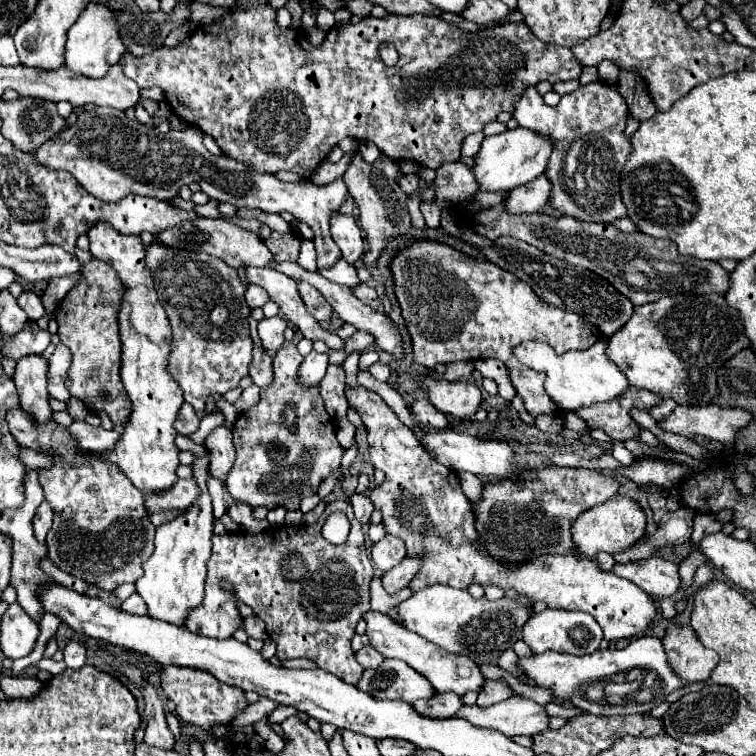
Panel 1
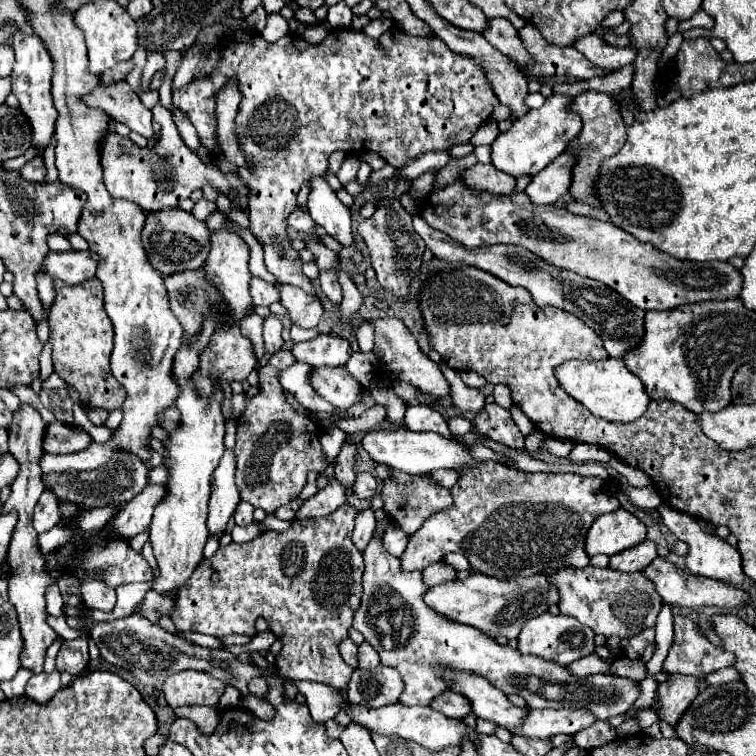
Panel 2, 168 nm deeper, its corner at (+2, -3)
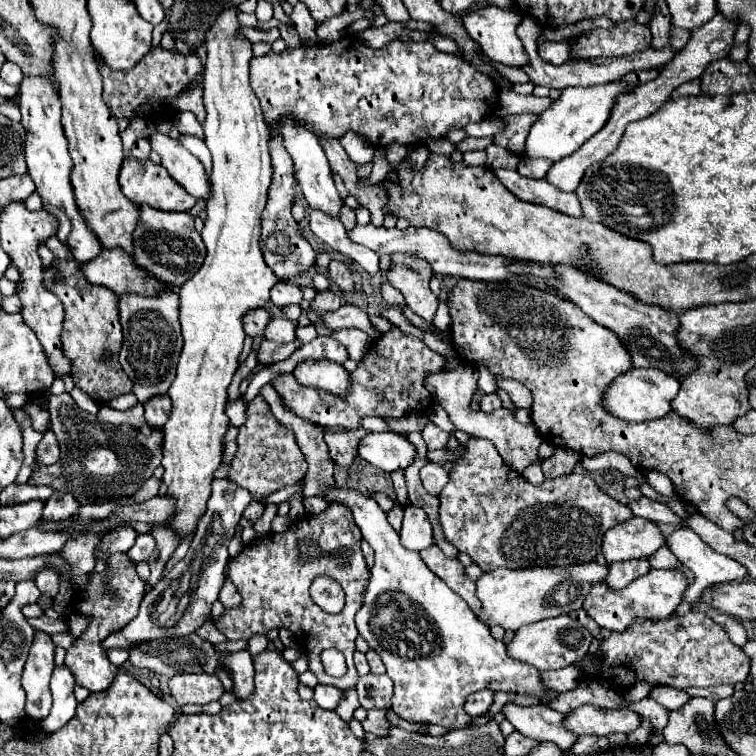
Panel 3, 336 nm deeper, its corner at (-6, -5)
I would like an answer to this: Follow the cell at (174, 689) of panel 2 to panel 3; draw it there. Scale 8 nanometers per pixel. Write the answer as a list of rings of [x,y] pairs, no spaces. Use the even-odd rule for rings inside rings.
[[[175,674],[169,678],[171,696],[179,706],[183,704],[209,704],[219,700],[225,688],[213,674]]]

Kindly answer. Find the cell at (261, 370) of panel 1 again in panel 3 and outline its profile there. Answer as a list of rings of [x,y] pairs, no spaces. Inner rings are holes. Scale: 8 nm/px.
[[[255,308],[255,310],[249,310],[245,316],[243,316],[243,328],[245,328],[245,334],[249,336],[261,336],[265,326],[269,324],[271,316],[267,314],[265,308]]]

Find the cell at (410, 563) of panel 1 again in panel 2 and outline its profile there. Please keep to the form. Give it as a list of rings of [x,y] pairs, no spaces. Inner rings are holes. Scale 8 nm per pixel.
[[[483,462],[467,472],[459,472],[459,476],[459,484],[451,488],[455,500],[453,508],[447,512],[435,512],[435,516],[431,516],[423,528],[409,538],[409,546],[401,558],[401,570],[425,570],[431,564],[441,562],[449,552],[461,552],[475,572],[497,580],[515,580],[555,572],[567,566],[585,568],[589,564],[589,556],[585,554],[587,528],[591,528],[591,522],[599,514],[607,514],[620,507],[616,497],[603,492],[603,480],[591,476],[523,472],[495,462]]]

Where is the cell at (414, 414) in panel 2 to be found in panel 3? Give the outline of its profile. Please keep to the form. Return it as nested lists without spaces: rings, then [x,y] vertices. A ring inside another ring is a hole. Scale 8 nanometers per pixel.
[[[433,422],[425,426],[423,430],[423,440],[427,444],[427,450],[441,450],[447,446],[447,440],[449,440],[449,434],[443,432],[439,426],[435,426]]]

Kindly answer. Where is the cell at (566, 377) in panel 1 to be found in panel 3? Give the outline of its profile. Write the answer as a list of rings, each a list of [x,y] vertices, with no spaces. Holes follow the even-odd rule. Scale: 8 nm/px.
[[[633,368],[627,374],[615,378],[615,382],[605,390],[603,406],[617,418],[631,422],[645,422],[667,416],[671,412],[671,400],[677,396],[677,392],[679,392],[679,380],[663,374],[663,370]]]

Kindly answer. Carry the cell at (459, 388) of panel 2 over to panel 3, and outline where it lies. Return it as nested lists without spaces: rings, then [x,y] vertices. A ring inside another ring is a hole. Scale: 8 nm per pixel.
[[[497,392],[485,394],[485,396],[481,398],[481,410],[483,410],[483,412],[495,412],[495,410],[499,410],[499,408],[503,408],[503,402],[501,402],[501,398],[499,398]]]

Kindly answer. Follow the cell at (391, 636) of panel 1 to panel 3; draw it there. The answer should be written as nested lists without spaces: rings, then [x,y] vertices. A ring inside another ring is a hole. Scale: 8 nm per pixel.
[[[507,704],[503,708],[503,714],[515,726],[515,730],[519,730],[523,736],[529,736],[539,742],[543,740],[555,742],[563,752],[567,752],[577,742],[577,734],[567,730],[563,724],[565,714],[545,704],[531,706],[531,708]]]

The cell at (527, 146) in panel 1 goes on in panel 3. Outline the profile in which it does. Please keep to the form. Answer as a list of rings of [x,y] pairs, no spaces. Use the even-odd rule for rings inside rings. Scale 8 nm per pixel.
[[[619,80],[607,82],[607,84],[595,84],[587,88],[565,88],[561,92],[561,98],[553,102],[553,106],[545,110],[539,116],[539,120],[531,126],[523,156],[525,158],[549,158],[557,162],[577,152],[593,134],[597,134],[607,124],[617,96],[625,94],[627,90],[633,90],[633,86],[619,82]]]

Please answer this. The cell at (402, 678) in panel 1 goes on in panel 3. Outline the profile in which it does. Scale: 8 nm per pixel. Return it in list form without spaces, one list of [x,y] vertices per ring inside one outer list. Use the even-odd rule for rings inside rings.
[[[385,674],[361,676],[357,682],[357,692],[359,692],[359,702],[365,710],[373,710],[373,708],[389,710],[391,708],[393,686],[391,686],[391,678],[387,678]]]

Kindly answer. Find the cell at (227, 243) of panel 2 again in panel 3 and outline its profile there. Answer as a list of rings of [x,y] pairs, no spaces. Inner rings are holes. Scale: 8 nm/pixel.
[[[225,8],[215,24],[205,34],[207,44],[207,60],[205,60],[205,74],[203,74],[203,104],[207,118],[203,122],[205,144],[213,156],[213,170],[211,170],[211,190],[213,200],[207,204],[207,220],[201,232],[203,244],[207,248],[205,262],[201,268],[181,286],[179,290],[179,320],[181,320],[181,334],[183,334],[183,350],[177,362],[177,376],[169,388],[171,396],[171,414],[163,426],[165,440],[163,440],[163,482],[169,486],[167,494],[175,496],[179,502],[179,514],[167,522],[173,530],[181,536],[195,532],[199,518],[207,506],[207,498],[211,494],[211,480],[213,472],[221,466],[223,448],[221,440],[227,432],[229,418],[225,416],[227,406],[227,386],[233,380],[235,370],[239,368],[239,354],[243,350],[243,314],[251,308],[261,308],[269,302],[269,292],[279,282],[273,270],[263,262],[263,254],[259,250],[259,224],[261,212],[267,204],[267,190],[271,186],[271,156],[269,156],[269,126],[265,122],[261,104],[255,92],[249,86],[249,62],[253,58],[251,42],[239,32],[241,24],[237,20],[237,8]]]

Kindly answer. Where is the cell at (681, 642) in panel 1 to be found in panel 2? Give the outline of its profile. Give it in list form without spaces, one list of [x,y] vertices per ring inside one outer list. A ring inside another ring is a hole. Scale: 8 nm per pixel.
[[[667,674],[667,682],[659,684],[661,718],[665,718],[671,726],[677,724],[681,712],[687,710],[687,706],[699,694],[699,682],[701,682],[701,678],[695,678],[695,676]]]

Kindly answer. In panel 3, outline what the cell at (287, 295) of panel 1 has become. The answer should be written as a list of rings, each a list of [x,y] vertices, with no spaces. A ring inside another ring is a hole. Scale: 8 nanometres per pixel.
[[[327,290],[323,294],[317,294],[315,300],[311,302],[315,312],[323,312],[323,310],[337,310],[341,306],[341,296],[333,290]]]

